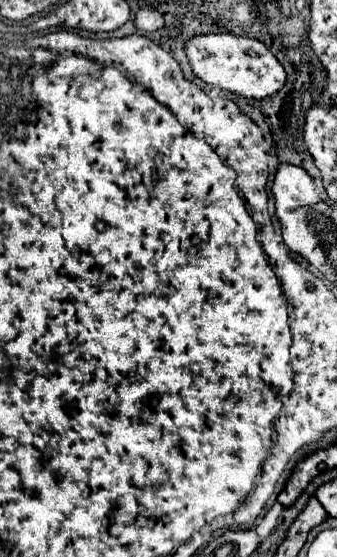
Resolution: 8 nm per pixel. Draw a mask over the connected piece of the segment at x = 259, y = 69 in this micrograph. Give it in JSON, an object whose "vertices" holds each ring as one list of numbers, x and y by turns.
{"vertices":[[233,34,197,36,187,42,185,52,195,76,199,76,203,82,211,86,219,86,245,98,267,98,271,94,277,94,287,82,283,66,269,52,269,48,263,42,247,36,233,36]]}

